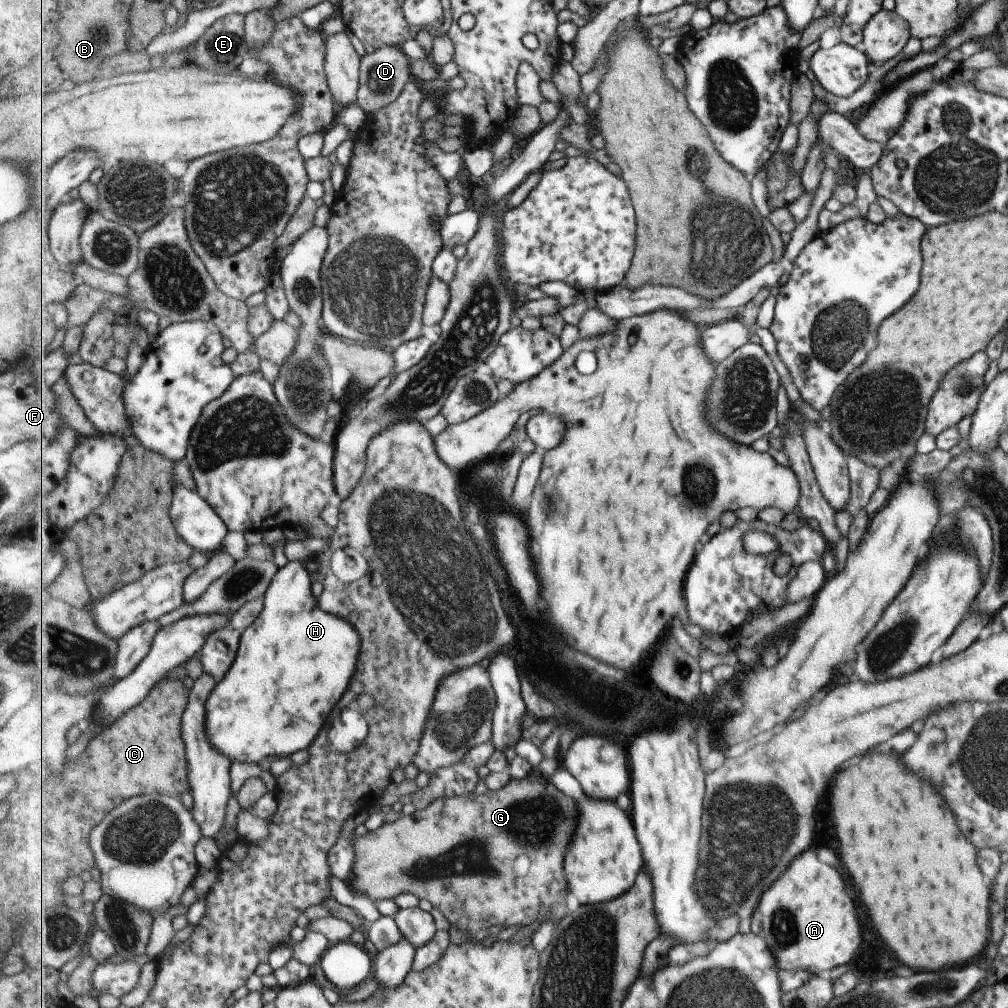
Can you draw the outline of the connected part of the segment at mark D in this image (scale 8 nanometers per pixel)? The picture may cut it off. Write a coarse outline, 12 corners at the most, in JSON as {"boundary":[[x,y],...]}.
{"boundary":[[401,46],[362,58],[358,103],[389,106],[414,76]]}

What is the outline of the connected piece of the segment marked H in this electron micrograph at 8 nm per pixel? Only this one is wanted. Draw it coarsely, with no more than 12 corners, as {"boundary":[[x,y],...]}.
{"boundary":[[289,561],[208,701],[210,743],[309,748],[347,692],[356,626]]}

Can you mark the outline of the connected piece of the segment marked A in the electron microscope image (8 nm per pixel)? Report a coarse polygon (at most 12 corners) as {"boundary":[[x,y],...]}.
{"boundary":[[799,854],[762,896],[779,971],[849,962],[861,934],[839,874]]}

